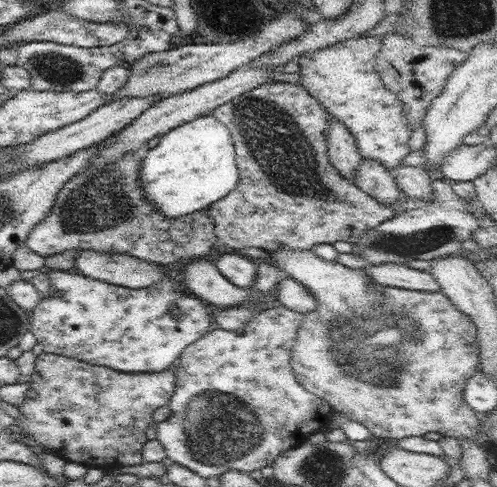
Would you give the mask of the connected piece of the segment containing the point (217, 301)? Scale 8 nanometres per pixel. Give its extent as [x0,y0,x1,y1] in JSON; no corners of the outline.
[182,261,250,309]

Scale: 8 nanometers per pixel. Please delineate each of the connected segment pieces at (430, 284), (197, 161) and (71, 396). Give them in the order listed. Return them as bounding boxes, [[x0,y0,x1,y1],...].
[[364,263,440,291],[139,115,239,218],[16,353,176,469]]

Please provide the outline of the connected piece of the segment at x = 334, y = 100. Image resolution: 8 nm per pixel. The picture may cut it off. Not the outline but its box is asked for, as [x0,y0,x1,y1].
[298,36,412,171]

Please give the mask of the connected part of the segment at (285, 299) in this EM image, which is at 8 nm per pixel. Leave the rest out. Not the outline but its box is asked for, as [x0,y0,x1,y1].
[276,275,318,315]

